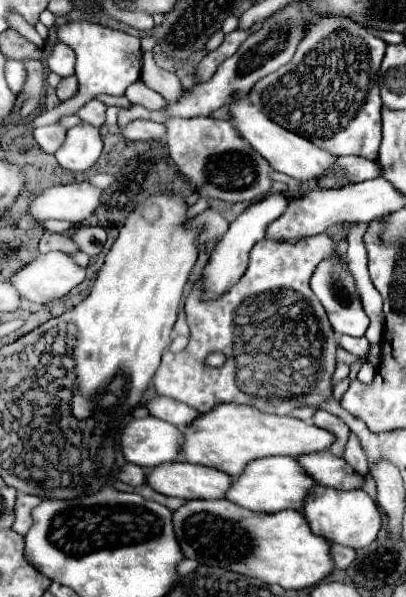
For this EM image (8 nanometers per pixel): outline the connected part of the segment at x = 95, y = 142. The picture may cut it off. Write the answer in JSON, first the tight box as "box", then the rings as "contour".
{"box":[55,124,103,172],"contour":[[[81,124],[67,130],[67,138],[55,156],[65,170],[85,172],[99,160],[101,150],[103,140],[99,128],[91,124]]]}

